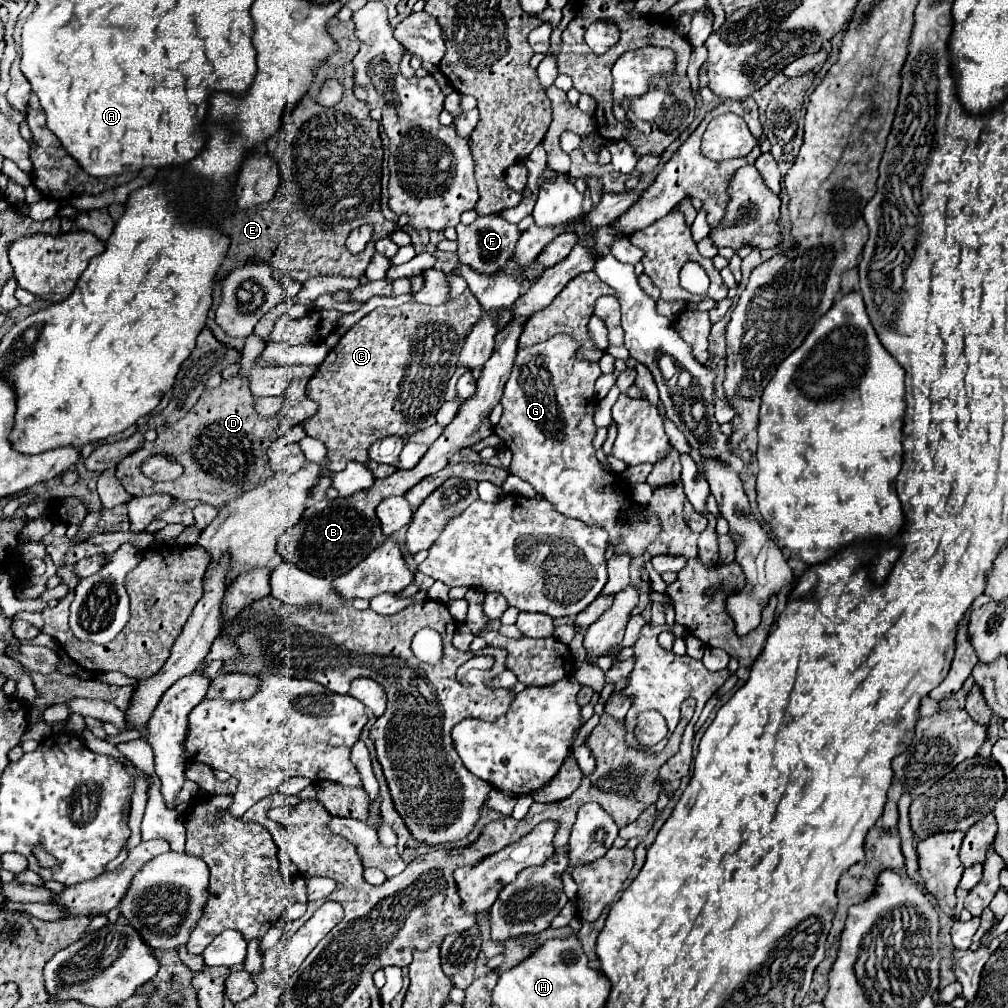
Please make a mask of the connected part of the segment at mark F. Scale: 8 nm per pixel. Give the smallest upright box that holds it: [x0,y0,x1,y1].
[458,216,518,276]

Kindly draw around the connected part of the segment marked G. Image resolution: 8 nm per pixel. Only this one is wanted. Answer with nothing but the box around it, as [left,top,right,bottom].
[494,334,662,558]

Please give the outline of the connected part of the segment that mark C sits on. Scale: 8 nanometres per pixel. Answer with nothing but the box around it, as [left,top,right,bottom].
[302,290,482,472]

